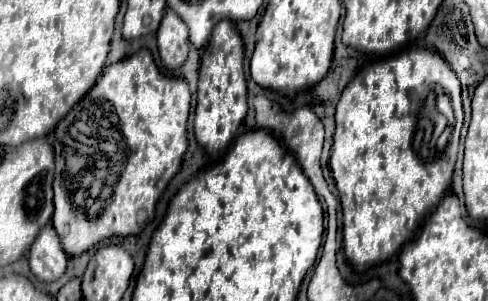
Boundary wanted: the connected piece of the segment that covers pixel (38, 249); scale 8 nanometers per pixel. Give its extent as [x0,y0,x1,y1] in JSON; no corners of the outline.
[28,224,68,282]

